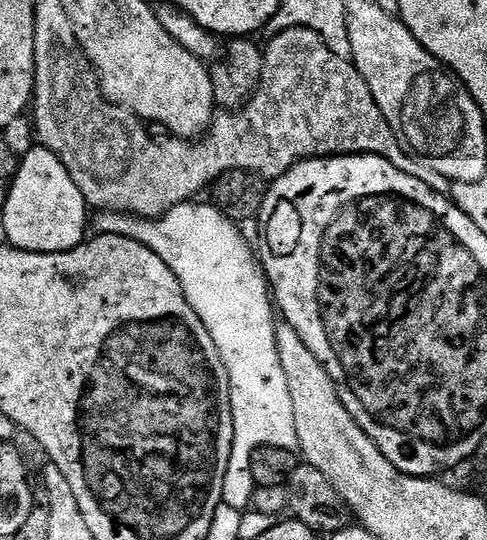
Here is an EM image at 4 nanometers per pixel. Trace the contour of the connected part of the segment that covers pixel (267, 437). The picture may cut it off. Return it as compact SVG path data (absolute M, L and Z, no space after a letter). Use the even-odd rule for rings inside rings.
M189 202L169 209L164 216L145 218L125 215L123 235L142 242L178 278L190 306L202 318L202 326L214 338L214 346L226 366L230 382L230 406L234 422L234 442L230 454L230 465L247 465L248 457L256 448L278 446L279 448L299 449L298 430L294 430L294 408L290 402L290 386L286 386L286 374L282 374L282 364L276 350L277 317L274 315L274 300L270 295L268 278L260 267L257 253L244 241L237 225L229 220L219 208L208 204Z

